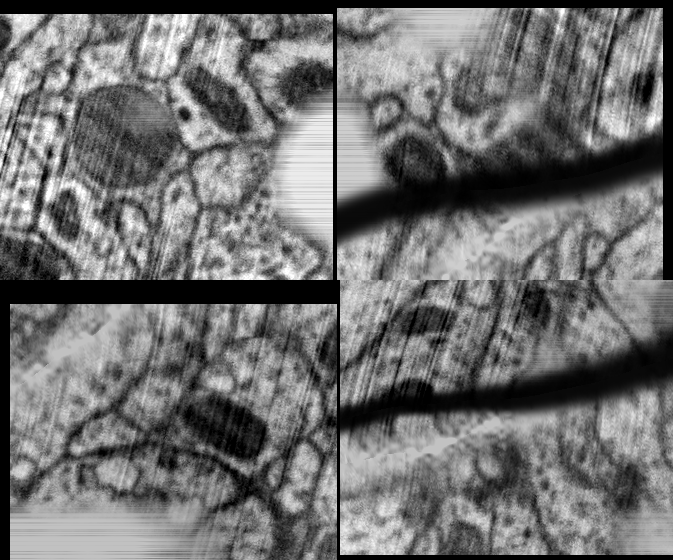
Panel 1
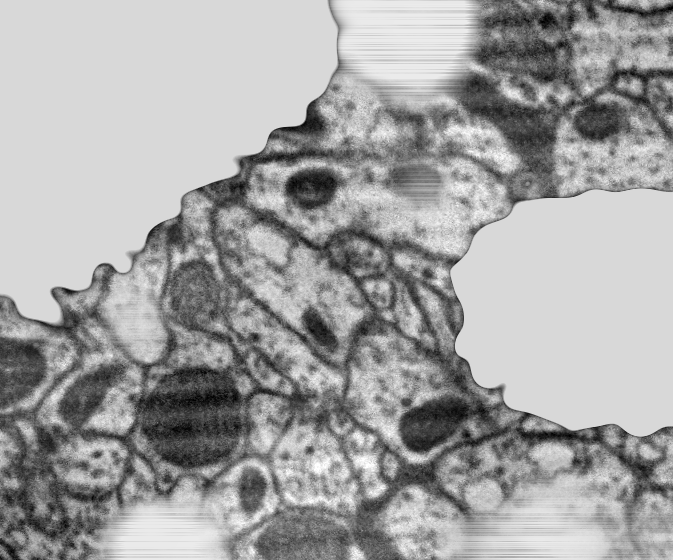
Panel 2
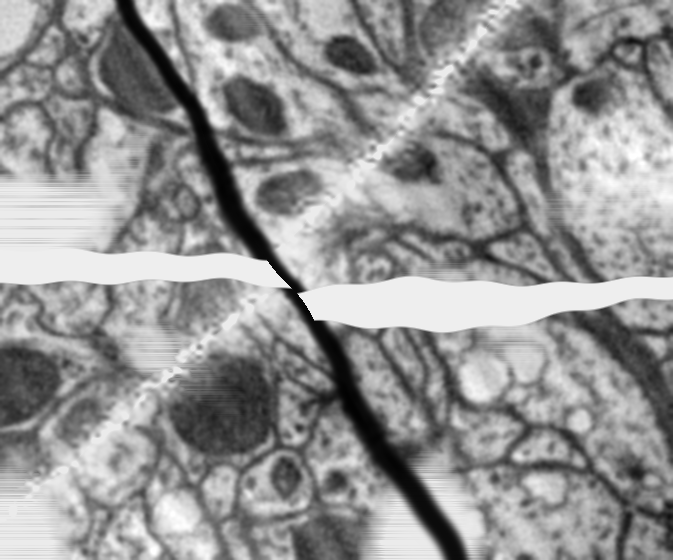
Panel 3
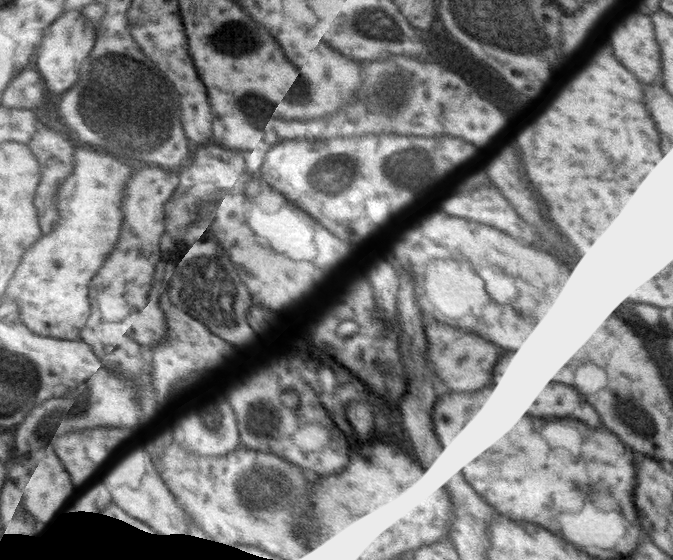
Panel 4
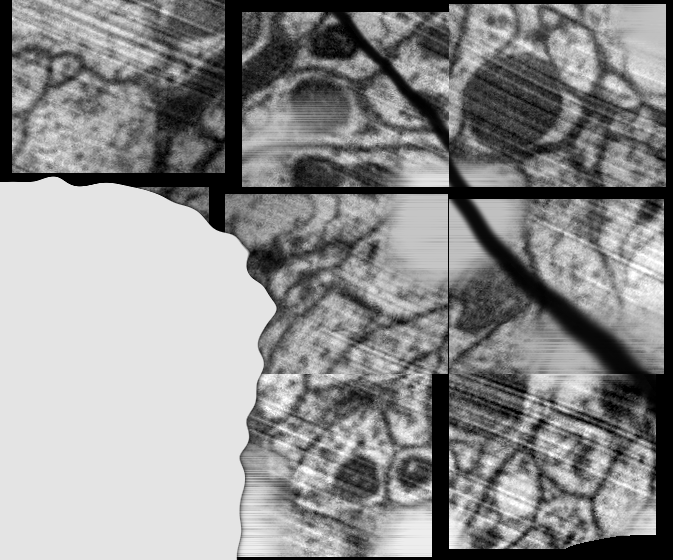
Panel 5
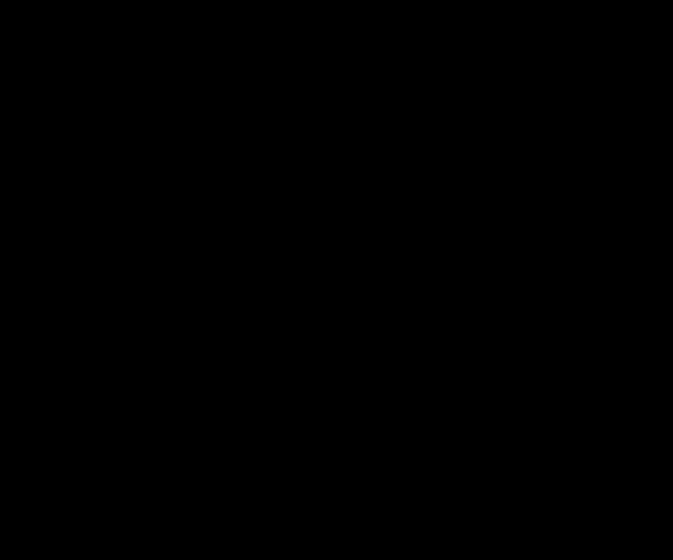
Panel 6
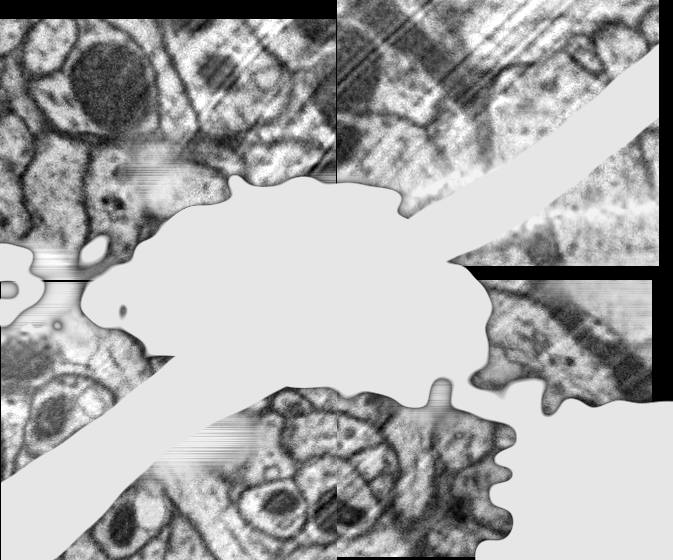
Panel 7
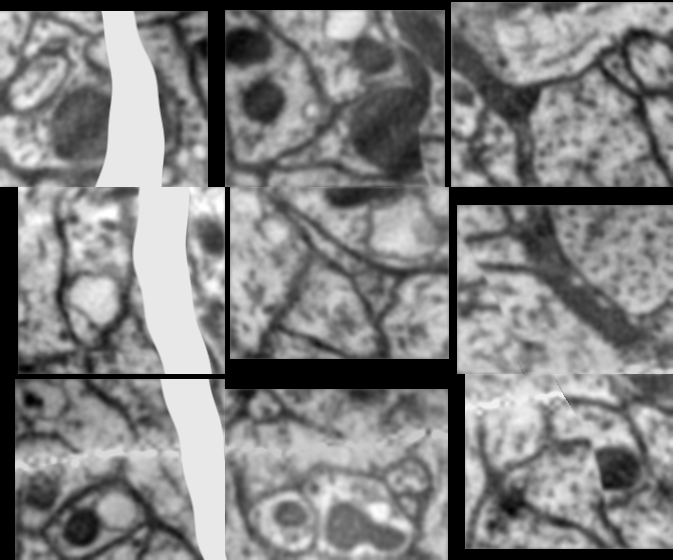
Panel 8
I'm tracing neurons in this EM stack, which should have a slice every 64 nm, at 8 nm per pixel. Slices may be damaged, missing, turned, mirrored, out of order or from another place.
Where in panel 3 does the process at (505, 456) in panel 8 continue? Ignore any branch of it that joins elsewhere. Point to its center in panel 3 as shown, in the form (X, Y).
(487, 438)

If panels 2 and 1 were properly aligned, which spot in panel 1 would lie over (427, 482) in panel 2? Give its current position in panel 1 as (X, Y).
(239, 493)

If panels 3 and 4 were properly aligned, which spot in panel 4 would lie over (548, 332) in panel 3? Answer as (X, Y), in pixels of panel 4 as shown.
(520, 259)

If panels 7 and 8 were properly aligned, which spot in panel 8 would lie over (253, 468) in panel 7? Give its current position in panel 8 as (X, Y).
(257, 473)

